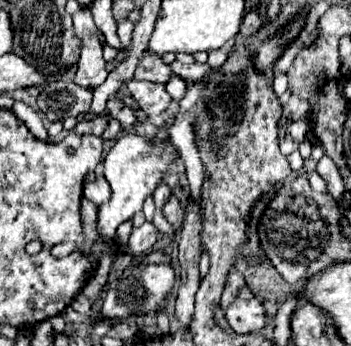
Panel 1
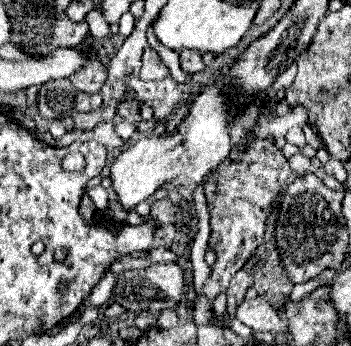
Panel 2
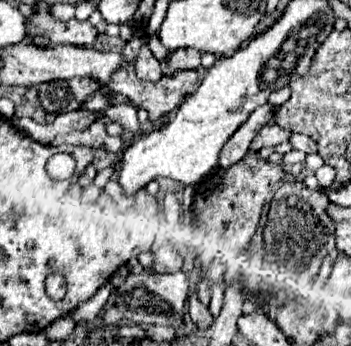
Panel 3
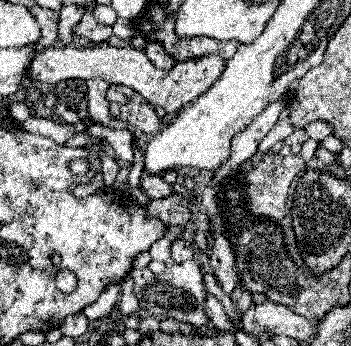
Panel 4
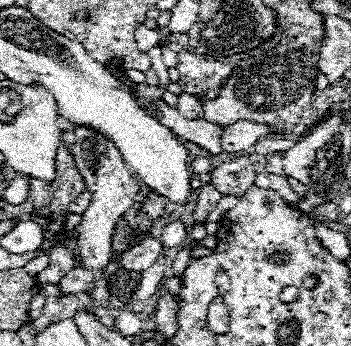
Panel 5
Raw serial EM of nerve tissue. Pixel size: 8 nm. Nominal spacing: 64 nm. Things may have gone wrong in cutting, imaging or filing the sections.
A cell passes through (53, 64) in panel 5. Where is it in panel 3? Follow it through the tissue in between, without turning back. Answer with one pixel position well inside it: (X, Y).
(187, 150)

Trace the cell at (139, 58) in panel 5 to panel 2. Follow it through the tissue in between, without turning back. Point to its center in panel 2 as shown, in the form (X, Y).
(328, 77)

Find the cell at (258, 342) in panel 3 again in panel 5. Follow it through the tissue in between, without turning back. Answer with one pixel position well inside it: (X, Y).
(342, 40)

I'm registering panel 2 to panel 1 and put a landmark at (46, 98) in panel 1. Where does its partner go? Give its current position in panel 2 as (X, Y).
(43, 98)

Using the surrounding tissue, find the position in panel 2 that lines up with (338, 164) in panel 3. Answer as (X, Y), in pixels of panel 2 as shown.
(348, 157)

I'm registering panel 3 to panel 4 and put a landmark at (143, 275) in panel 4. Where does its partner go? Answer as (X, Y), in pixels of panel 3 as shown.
(133, 284)

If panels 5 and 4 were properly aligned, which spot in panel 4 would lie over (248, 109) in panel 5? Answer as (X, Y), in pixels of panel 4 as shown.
(242, 227)

